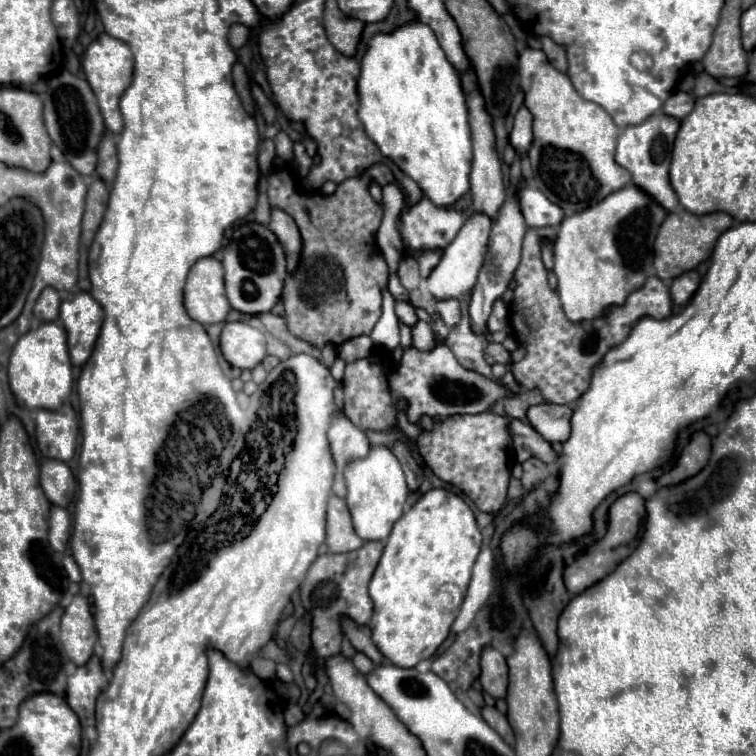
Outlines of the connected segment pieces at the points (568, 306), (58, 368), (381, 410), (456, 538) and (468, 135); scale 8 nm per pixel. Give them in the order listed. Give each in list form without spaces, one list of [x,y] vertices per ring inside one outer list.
[[[628,186],[606,196],[602,202],[570,218],[564,218],[564,222],[560,224],[560,232],[554,240],[554,274],[558,278],[558,296],[564,306],[564,314],[570,322],[578,324],[584,320],[606,316],[612,306],[622,306],[634,290],[642,288],[644,282],[654,276],[654,240],[666,214],[668,212],[640,188]]]
[[[46,322],[38,330],[30,330],[16,342],[9,359],[8,382],[16,402],[28,410],[58,410],[68,400],[72,390],[72,364],[66,346],[66,332],[58,322]]]
[[[436,340],[436,346],[432,350],[418,350],[414,346],[404,348],[400,362],[394,366],[394,360],[390,358],[390,352],[382,346],[374,346],[372,354],[354,362],[346,364],[344,370],[344,380],[342,380],[342,390],[344,390],[344,408],[342,412],[346,414],[346,418],[350,422],[354,422],[360,430],[394,430],[396,422],[398,422],[398,402],[404,400],[408,404],[406,408],[406,416],[410,422],[420,424],[420,418],[426,414],[434,420],[446,420],[450,416],[456,414],[480,414],[480,412],[488,412],[494,408],[494,404],[500,398],[510,398],[514,396],[504,384],[500,384],[498,380],[490,380],[474,370],[466,370],[458,364],[458,360],[454,358],[452,350],[442,342]]]
[[[432,488],[422,494],[416,504],[394,524],[370,582],[370,598],[374,602],[374,616],[370,622],[372,640],[388,662],[402,668],[414,668],[420,660],[428,660],[436,654],[438,646],[448,638],[450,626],[460,612],[480,544],[482,534],[474,512],[458,494],[444,488]]]
[[[420,20],[404,24],[388,34],[376,34],[368,42],[358,76],[358,116],[366,134],[376,142],[380,152],[398,164],[436,206],[452,206],[470,190],[472,168],[472,132],[468,124],[466,94],[460,72],[450,64],[438,44],[432,28]]]

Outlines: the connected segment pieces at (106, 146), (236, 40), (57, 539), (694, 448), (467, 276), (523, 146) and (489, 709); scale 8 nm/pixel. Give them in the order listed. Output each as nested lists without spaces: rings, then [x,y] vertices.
[[[104,134],[102,142],[100,142],[100,148],[98,148],[98,168],[96,168],[96,174],[106,184],[112,184],[114,178],[116,178],[116,170],[118,170],[116,144],[110,138],[110,134]]]
[[[234,24],[234,26],[230,26],[230,36],[228,36],[228,40],[230,40],[230,44],[232,44],[234,48],[242,48],[242,46],[246,44],[246,40],[248,40],[248,34],[250,34],[250,28],[248,28],[248,26],[244,26],[244,24]]]
[[[52,506],[50,510],[50,544],[56,552],[64,552],[70,538],[70,516],[64,508]]]
[[[694,432],[690,442],[682,448],[672,470],[664,472],[658,478],[658,486],[672,486],[672,484],[678,484],[678,482],[698,474],[710,458],[710,444],[712,442],[706,432]]]
[[[472,214],[460,228],[458,236],[450,242],[450,246],[446,246],[442,250],[442,258],[440,258],[438,266],[422,280],[422,284],[418,288],[420,296],[430,302],[442,302],[442,300],[450,300],[450,298],[462,300],[466,294],[470,294],[470,290],[474,288],[474,284],[478,280],[478,272],[484,264],[488,240],[490,240],[490,228],[492,228],[490,218],[486,218],[484,214]]]
[[[524,106],[514,116],[514,126],[510,132],[510,144],[520,156],[526,154],[530,144],[532,144],[532,118]]]
[[[482,706],[480,714],[482,714],[482,718],[484,718],[494,730],[498,730],[498,734],[502,734],[502,738],[504,738],[510,746],[514,746],[514,732],[512,732],[512,728],[510,728],[510,724],[508,724],[508,720],[506,720],[504,714],[500,714],[494,706]]]

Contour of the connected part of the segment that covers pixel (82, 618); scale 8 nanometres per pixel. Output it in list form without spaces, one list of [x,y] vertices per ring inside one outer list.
[[[76,594],[62,616],[62,646],[70,660],[78,666],[86,664],[96,644],[96,624],[90,612],[90,604],[82,594]]]

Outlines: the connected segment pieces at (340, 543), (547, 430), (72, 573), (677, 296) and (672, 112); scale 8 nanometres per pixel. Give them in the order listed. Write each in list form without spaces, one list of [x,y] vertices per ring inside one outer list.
[[[332,496],[328,502],[328,528],[326,528],[326,546],[332,554],[352,552],[362,546],[362,538],[352,528],[350,512],[346,502],[338,496]]]
[[[538,404],[528,410],[532,428],[548,442],[566,442],[572,432],[572,408],[558,404]]]
[[[66,556],[64,562],[66,562],[66,564],[64,564],[64,570],[66,570],[68,578],[70,578],[72,582],[80,582],[82,576],[80,576],[80,568],[78,568],[78,564],[74,562],[74,558],[72,558],[72,556]]]
[[[696,270],[686,272],[686,274],[678,276],[678,278],[674,278],[674,282],[670,286],[670,296],[672,296],[674,304],[686,306],[688,300],[696,294],[700,282],[702,282],[702,278],[700,278],[700,274]]]
[[[674,92],[674,94],[666,100],[662,112],[664,112],[666,116],[672,116],[672,118],[682,120],[686,114],[690,114],[692,108],[694,108],[694,96],[692,96],[692,94]]]

